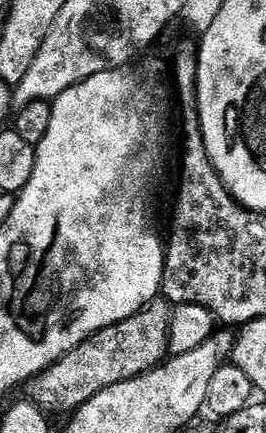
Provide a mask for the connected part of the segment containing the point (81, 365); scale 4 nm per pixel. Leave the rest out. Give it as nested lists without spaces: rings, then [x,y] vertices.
[[[160,297],[142,311],[133,313],[133,317],[90,335],[84,343],[61,356],[40,375],[33,376],[25,387],[26,398],[36,403],[48,416],[67,417],[85,405],[85,401],[97,397],[97,393],[160,366],[169,355],[167,338],[172,310],[172,304]]]

